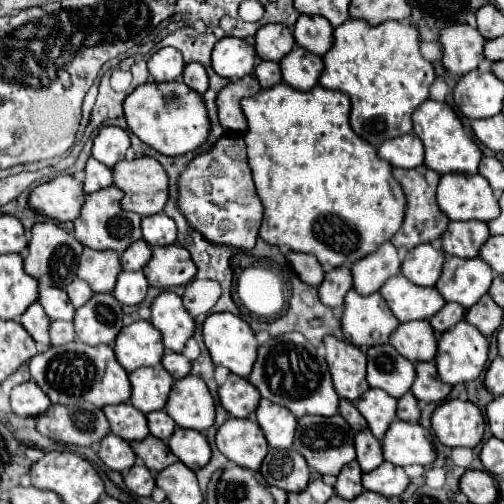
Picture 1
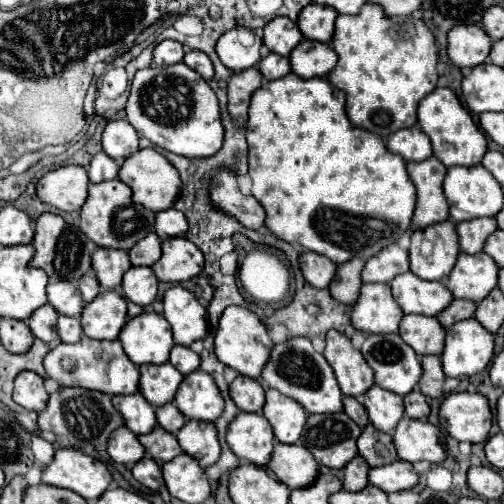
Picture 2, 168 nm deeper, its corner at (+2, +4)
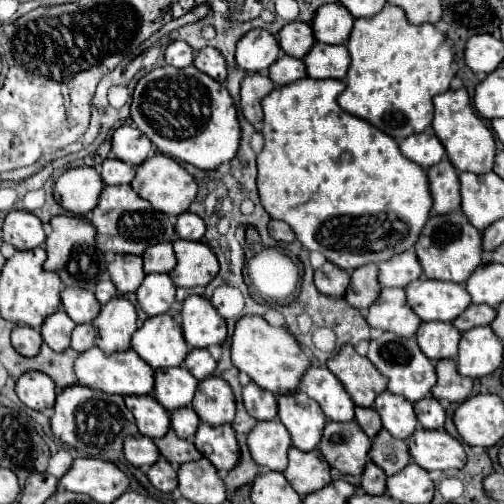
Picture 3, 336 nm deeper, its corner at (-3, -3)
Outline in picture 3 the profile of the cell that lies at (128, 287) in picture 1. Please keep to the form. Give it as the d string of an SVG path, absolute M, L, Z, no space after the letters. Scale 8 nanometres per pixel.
M149 273L137 289L137 303L147 315L167 313L175 301L175 283L167 273Z

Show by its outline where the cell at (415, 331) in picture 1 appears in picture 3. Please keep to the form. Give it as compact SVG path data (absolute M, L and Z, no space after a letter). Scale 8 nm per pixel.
M441 321L421 323L417 331L417 343L421 351L433 361L439 361L445 357L455 359L459 339L461 339L461 333L451 323L441 323Z

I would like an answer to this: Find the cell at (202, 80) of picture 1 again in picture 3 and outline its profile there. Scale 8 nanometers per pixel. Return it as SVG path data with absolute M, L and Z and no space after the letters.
M203 47L203 49L195 55L193 65L195 65L199 71L207 73L209 77L213 77L213 79L217 79L217 81L221 81L221 83L225 83L225 79L227 79L227 63L225 63L225 57L223 57L221 51L215 49L215 47Z

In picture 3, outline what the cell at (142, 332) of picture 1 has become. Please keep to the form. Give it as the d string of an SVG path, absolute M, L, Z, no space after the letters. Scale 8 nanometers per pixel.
M155 315L149 317L141 329L135 331L133 335L133 351L137 355L141 355L141 359L145 359L153 369L161 369L161 367L175 367L181 365L189 353L189 347L185 343L181 325L171 317L171 315Z

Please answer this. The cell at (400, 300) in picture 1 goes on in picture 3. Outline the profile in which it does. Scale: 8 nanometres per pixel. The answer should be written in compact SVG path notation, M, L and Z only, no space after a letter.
M417 279L405 287L409 307L423 321L453 321L471 305L465 285L433 279Z

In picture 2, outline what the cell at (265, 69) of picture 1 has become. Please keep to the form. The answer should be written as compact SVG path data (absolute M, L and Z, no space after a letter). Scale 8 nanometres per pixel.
M268 54L258 62L258 70L266 80L278 80L290 72L290 62L286 56Z

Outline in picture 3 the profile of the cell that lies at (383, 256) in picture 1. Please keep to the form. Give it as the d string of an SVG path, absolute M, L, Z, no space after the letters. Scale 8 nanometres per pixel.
M413 251L393 255L389 263L379 265L379 283L381 287L407 287L411 281L419 279L423 267Z

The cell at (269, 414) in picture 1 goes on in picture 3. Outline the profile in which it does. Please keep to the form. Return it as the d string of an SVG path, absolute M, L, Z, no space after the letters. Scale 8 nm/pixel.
M301 391L279 395L279 421L287 427L293 445L301 451L317 449L327 423L321 407Z

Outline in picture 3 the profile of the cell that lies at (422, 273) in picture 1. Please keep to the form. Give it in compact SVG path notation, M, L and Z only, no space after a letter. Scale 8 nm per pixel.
M451 211L445 215L431 215L425 223L419 241L415 243L417 257L423 265L423 271L429 279L441 279L441 281L453 281L453 283L465 283L469 275L483 265L483 243L481 243L481 231L475 229L465 213Z

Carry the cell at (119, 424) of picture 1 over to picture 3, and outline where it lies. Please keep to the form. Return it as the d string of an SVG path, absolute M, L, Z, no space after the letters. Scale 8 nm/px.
M127 395L125 403L135 417L137 429L141 435L159 439L169 431L169 411L165 411L153 395Z

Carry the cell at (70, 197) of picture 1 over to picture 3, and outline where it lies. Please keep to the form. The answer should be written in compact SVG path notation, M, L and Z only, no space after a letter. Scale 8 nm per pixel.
M93 167L67 169L55 183L55 199L73 215L87 215L99 203L105 183Z

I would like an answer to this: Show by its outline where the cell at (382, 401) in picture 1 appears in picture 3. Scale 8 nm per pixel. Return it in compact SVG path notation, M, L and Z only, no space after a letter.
M383 391L375 399L373 407L381 415L383 427L395 439L409 439L413 435L413 431L417 429L417 417L415 417L415 411L413 411L413 403L407 401L405 397Z

